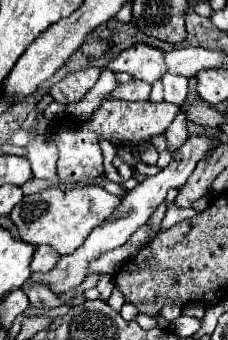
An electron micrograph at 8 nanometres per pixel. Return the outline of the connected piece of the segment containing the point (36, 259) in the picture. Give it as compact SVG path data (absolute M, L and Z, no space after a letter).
M37 246L35 248L35 254L33 254L33 260L31 260L31 272L49 272L55 268L59 260L59 254L49 248L49 246Z

